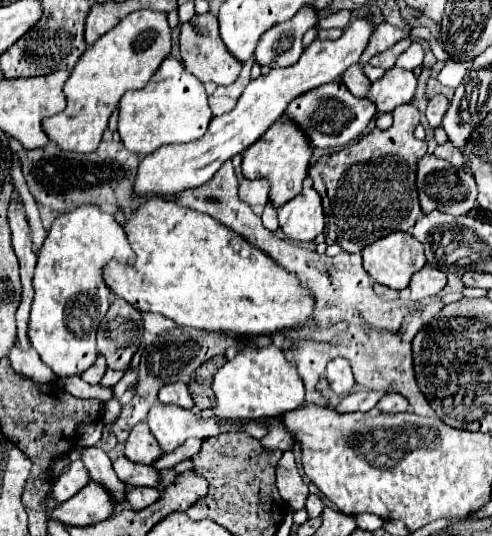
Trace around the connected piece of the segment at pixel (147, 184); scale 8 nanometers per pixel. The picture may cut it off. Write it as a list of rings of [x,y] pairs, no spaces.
[[[359,18],[343,30],[343,36],[339,40],[333,40],[333,42],[315,40],[301,54],[297,64],[287,66],[287,68],[271,68],[267,74],[261,74],[259,78],[251,80],[243,96],[239,98],[237,106],[229,114],[215,116],[203,138],[189,142],[189,144],[161,146],[153,154],[147,154],[137,168],[133,194],[135,196],[177,194],[177,192],[197,188],[209,182],[215,176],[215,170],[223,166],[223,162],[231,160],[235,154],[245,152],[249,146],[253,146],[269,130],[269,126],[283,116],[285,108],[297,96],[321,84],[337,80],[349,66],[357,64],[373,30],[375,30],[375,24],[371,24],[369,18]]]

